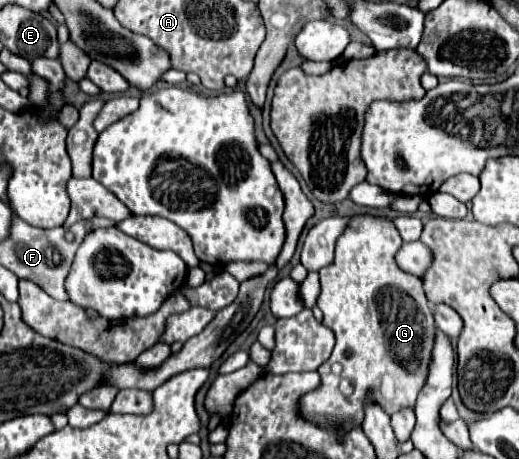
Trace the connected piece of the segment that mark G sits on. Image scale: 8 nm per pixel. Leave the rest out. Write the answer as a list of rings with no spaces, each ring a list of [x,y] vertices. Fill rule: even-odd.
[[[358,215],[352,219],[350,227],[346,227],[342,239],[338,239],[334,263],[320,271],[322,293],[318,297],[318,307],[324,313],[322,323],[336,335],[336,347],[330,359],[318,367],[320,385],[300,397],[300,415],[322,429],[336,431],[338,439],[362,425],[366,399],[378,403],[388,415],[406,407],[414,409],[416,397],[428,377],[436,323],[420,279],[396,265],[394,257],[400,247],[402,237],[390,219]],[[386,305],[400,305],[400,313],[388,313],[392,309]]]

